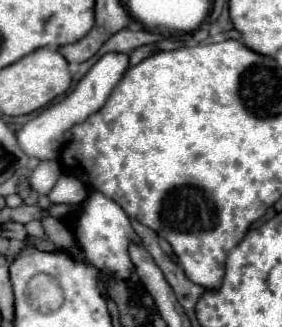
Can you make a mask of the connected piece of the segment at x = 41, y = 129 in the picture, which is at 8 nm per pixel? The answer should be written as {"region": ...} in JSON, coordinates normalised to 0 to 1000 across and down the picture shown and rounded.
{"region":[[[376,162],[376,168],[362,168],[319,205],[319,217],[298,229],[298,242],[277,248],[262,278],[234,303],[174,321],[145,346],[113,358],[71,401],[57,401],[64,450],[99,480],[199,486],[213,456],[220,456],[220,443],[227,443],[227,407],[248,388],[291,376],[305,358],[319,358],[319,346],[340,346],[376,315],[376,303],[390,297],[397,272],[418,260],[418,248],[433,242],[440,217],[454,211],[454,193],[461,193],[461,168],[454,162]]]}

